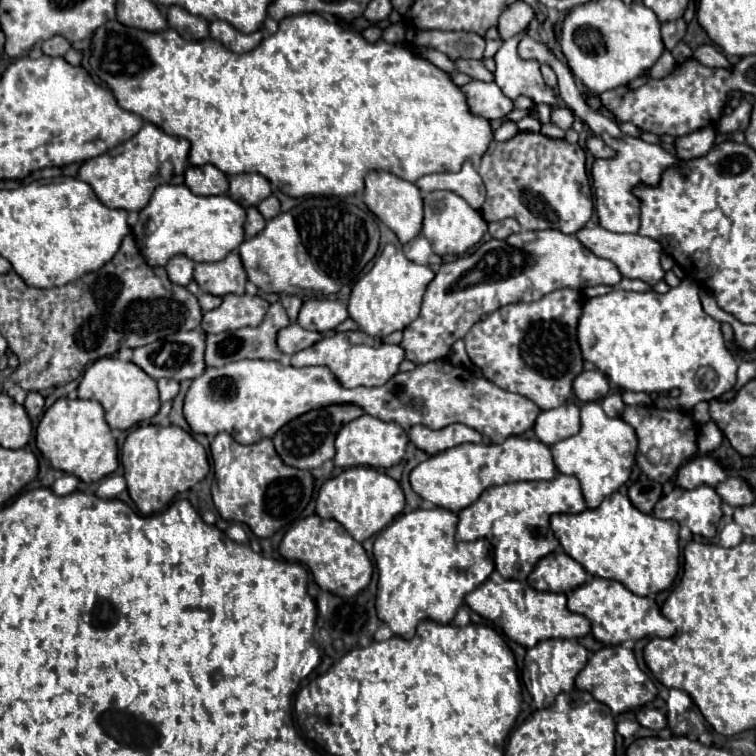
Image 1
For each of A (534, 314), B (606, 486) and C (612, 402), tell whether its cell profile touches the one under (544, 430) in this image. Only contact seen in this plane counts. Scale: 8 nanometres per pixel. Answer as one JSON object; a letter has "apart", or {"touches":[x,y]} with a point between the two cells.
{"A":{"touches":[556,406]},"B":{"touches":[575,433]},"C":"apart"}

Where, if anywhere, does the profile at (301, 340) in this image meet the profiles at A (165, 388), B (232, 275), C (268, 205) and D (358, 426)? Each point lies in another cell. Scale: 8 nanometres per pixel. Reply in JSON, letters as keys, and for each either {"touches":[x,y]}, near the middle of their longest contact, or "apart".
{"A":"apart","B":"apart","C":"apart","D":"apart"}

